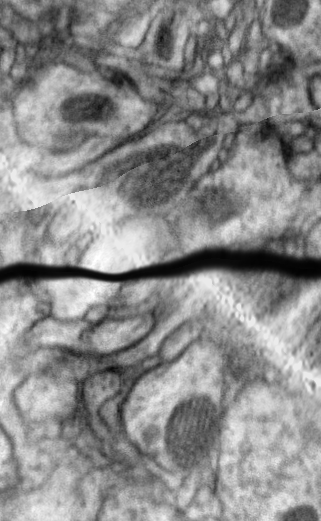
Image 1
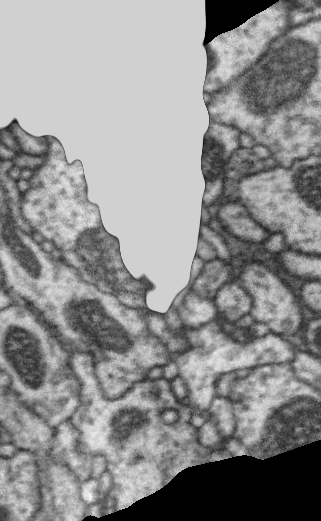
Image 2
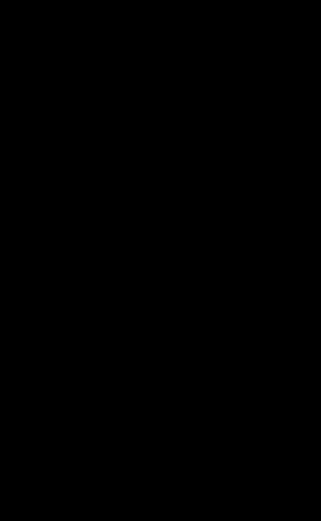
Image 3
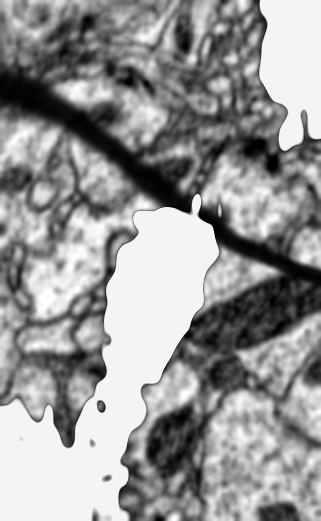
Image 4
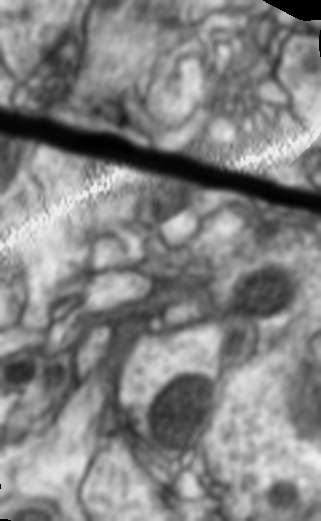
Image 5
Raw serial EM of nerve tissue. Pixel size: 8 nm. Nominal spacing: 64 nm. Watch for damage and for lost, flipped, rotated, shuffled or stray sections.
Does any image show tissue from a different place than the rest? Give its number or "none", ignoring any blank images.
none

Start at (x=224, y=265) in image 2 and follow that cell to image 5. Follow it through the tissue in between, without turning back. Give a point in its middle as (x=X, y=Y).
(x=155, y=247)

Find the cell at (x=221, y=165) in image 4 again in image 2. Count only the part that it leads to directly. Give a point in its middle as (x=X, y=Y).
(x=71, y=201)

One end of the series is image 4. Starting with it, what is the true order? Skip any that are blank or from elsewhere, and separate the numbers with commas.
4, 1, 5, 2

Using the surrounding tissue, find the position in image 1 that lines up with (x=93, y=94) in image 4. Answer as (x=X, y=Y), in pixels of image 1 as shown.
(x=81, y=84)

